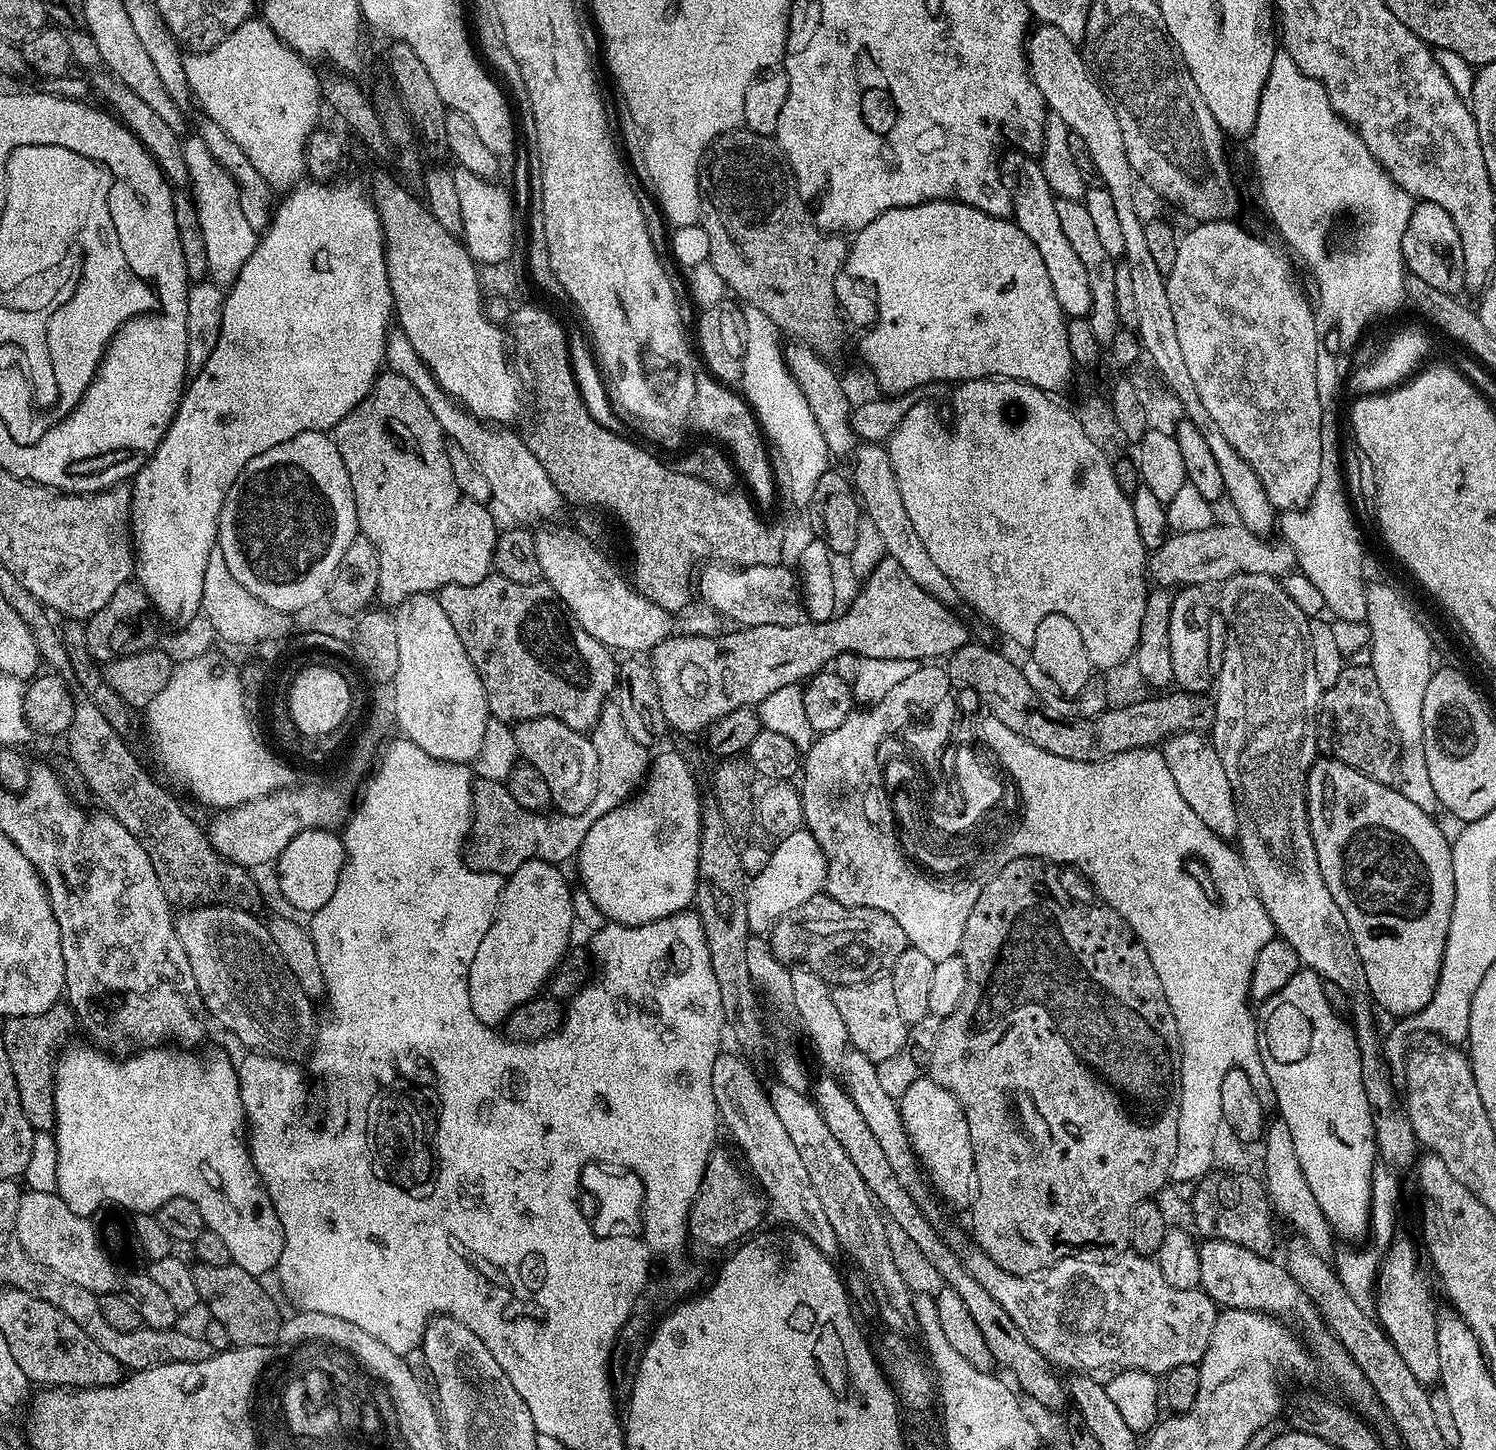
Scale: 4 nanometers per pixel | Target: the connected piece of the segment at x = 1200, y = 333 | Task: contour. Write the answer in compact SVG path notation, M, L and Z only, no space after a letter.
M1235 219L1206 220L1197 223L1188 233L1179 237L1178 259L1174 261L1174 270L1166 274L1168 293L1170 294L1170 310L1174 310L1174 327L1178 329L1178 347L1182 349L1182 358L1190 369L1190 378L1194 381L1194 390L1198 390L1198 398L1202 406L1206 406L1206 414L1214 418L1218 430L1226 437L1226 442L1242 454L1242 458L1256 472L1256 477L1266 490L1266 498L1270 498L1273 508L1277 510L1303 509L1314 494L1314 486L1318 486L1318 478L1322 470L1322 406L1318 402L1318 342L1320 335L1316 333L1316 313L1313 305L1304 297L1302 289L1296 285L1296 276L1288 265L1288 260L1268 240L1255 236L1248 228L1236 224Z

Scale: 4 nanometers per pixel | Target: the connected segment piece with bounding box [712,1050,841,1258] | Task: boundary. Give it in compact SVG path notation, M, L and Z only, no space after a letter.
M724 1050L714 1058L712 1085L719 1119L723 1127L724 1124L728 1127L733 1142L744 1151L743 1163L750 1172L752 1167L751 1175L770 1201L771 1207L773 1204L784 1215L783 1223L810 1238L810 1242L818 1246L822 1254L829 1258L835 1257L835 1252L841 1251L838 1234L834 1234L834 1226L830 1226L830 1218L826 1218L826 1210L814 1190L814 1182L810 1182L810 1174L802 1157L782 1127L774 1106L770 1106L765 1085L760 1085L755 1070L748 1065L751 1063L743 1055L733 1052Z

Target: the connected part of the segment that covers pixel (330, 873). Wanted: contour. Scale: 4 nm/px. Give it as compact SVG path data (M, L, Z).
M327 827L306 829L305 832L298 833L294 837L278 859L278 867L280 866L280 892L298 911L305 912L305 914L314 913L322 906L326 906L326 902L330 902L330 897L334 895L334 890L338 886L338 878L344 869L345 855L343 839L337 833L335 836L334 832Z

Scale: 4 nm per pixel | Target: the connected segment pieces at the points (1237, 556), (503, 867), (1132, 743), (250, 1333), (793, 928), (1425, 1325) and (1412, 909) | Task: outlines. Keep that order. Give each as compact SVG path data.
M1231 522L1232 524L1213 523L1211 527L1194 530L1193 532L1177 532L1169 535L1162 546L1151 549L1146 560L1146 572L1153 585L1171 589L1175 586L1213 586L1229 580L1234 574L1266 574L1281 578L1296 568L1296 555L1294 550L1284 541L1283 538L1269 538L1254 534L1242 523Z
M619 703L604 705L598 722L591 730L590 739L594 754L598 754L596 793L594 802L590 802L590 806L586 806L586 810L577 816L531 812L514 802L504 784L493 780L475 781L472 790L472 826L466 840L466 863L469 868L507 878L528 860L544 860L547 864L564 866L580 851L586 830L590 830L590 826L598 822L602 814L623 804L643 785L650 767L650 752L630 738L630 730L626 730L622 722Z
M969 642L947 657L948 679L953 685L969 688L994 718L998 718L1014 734L1022 734L1034 746L1058 754L1058 758L1070 758L1074 762L1105 760L1114 754L1122 754L1135 748L1159 745L1169 734L1177 732L1207 733L1214 719L1214 700L1211 695L1198 692L1172 690L1169 696L1157 700L1145 698L1121 708L1107 707L1102 714L1090 718L1057 718L1047 704L1041 704L1038 694L1030 690L1023 667L1007 660L1000 652L984 644Z
M196 1262L191 1265L194 1274L194 1286L198 1286L200 1304L208 1307L208 1316L226 1326L233 1345L238 1348L246 1346L266 1346L276 1339L282 1330L282 1315L276 1309L272 1296L259 1284L257 1277L237 1264L226 1266L206 1266Z
M827 894L810 898L808 902L802 903L800 908L776 921L770 928L770 943L772 952L784 964L796 966L803 962L833 985L857 984L881 975L885 970L891 969L898 954L902 954L910 946L902 926L898 926L898 922L894 922L890 914L873 908L847 908Z
M1399 1240L1387 1249L1388 1257L1379 1265L1374 1285L1374 1315L1385 1334L1392 1339L1398 1354L1402 1354L1406 1366L1410 1366L1414 1378L1418 1378L1420 1384L1432 1386L1440 1379L1436 1341L1438 1307L1432 1301L1427 1282L1420 1277L1411 1242Z
M1320 758L1313 764L1308 771L1308 786L1306 789L1308 798L1308 822L1310 824L1310 834L1314 840L1314 850L1318 854L1318 870L1322 870L1322 878L1326 882L1326 890L1330 890L1330 894L1334 894L1334 902L1338 902L1338 910L1342 910L1342 914L1346 914L1346 926L1350 926L1350 934L1354 938L1354 946L1358 950L1358 958L1362 958L1362 970L1366 970L1366 982L1368 983L1368 995L1374 1001L1377 1009L1385 1008L1388 1012L1393 1012L1396 1016L1411 1017L1424 1009L1430 1002L1430 998L1434 994L1434 986L1438 986L1438 974L1442 964L1442 954L1446 944L1446 934L1450 930L1450 914L1454 910L1454 862L1452 861L1452 846L1449 837L1444 837L1444 832L1435 823L1433 817L1427 816L1422 810L1418 810L1418 806L1414 806L1414 802L1402 798L1402 794L1392 784L1383 784L1382 782L1374 782L1374 778L1370 778L1366 774L1362 774L1358 770L1354 770L1350 766L1346 766L1340 760L1335 758Z

